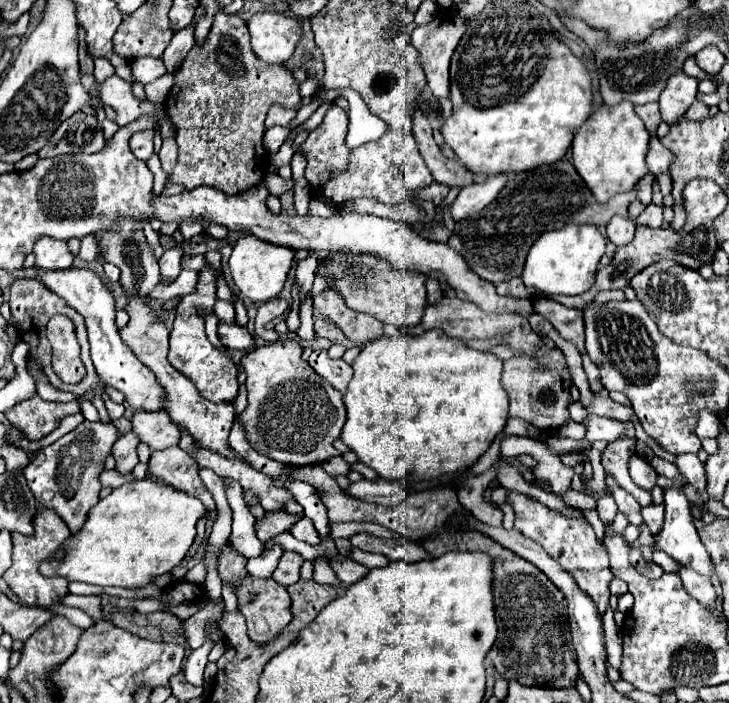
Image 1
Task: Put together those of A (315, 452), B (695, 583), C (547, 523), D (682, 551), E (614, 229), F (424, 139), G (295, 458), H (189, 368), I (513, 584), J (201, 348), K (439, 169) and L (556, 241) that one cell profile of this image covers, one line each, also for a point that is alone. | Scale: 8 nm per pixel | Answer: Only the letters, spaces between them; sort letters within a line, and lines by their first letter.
A G
B
C
D
E
F K
H J
I
L

